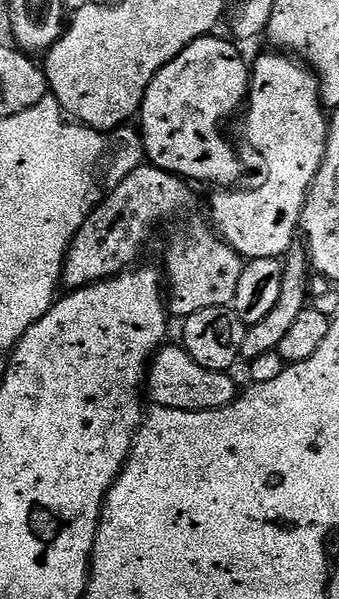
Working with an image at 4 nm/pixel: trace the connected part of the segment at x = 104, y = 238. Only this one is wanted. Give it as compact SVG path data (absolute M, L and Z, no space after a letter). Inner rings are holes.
M145 162L130 174L126 174L126 178L115 181L111 187L112 193L109 196L107 193L93 208L82 226L82 230L78 232L74 242L68 248L62 280L69 289L84 288L87 284L109 280L119 272L129 271L139 261L136 259L143 254L144 247L147 246L148 239L152 236L152 231L163 220L188 220L184 224L184 236L174 237L164 252L162 268L166 273L166 303L169 313L173 317L187 318L198 314L198 310L226 308L232 305L234 294L238 294L238 282L242 278L242 270L246 261L229 244L225 244L220 239L216 229L207 219L196 220L200 216L200 200L196 197L195 190L192 189L195 187L189 181Z

